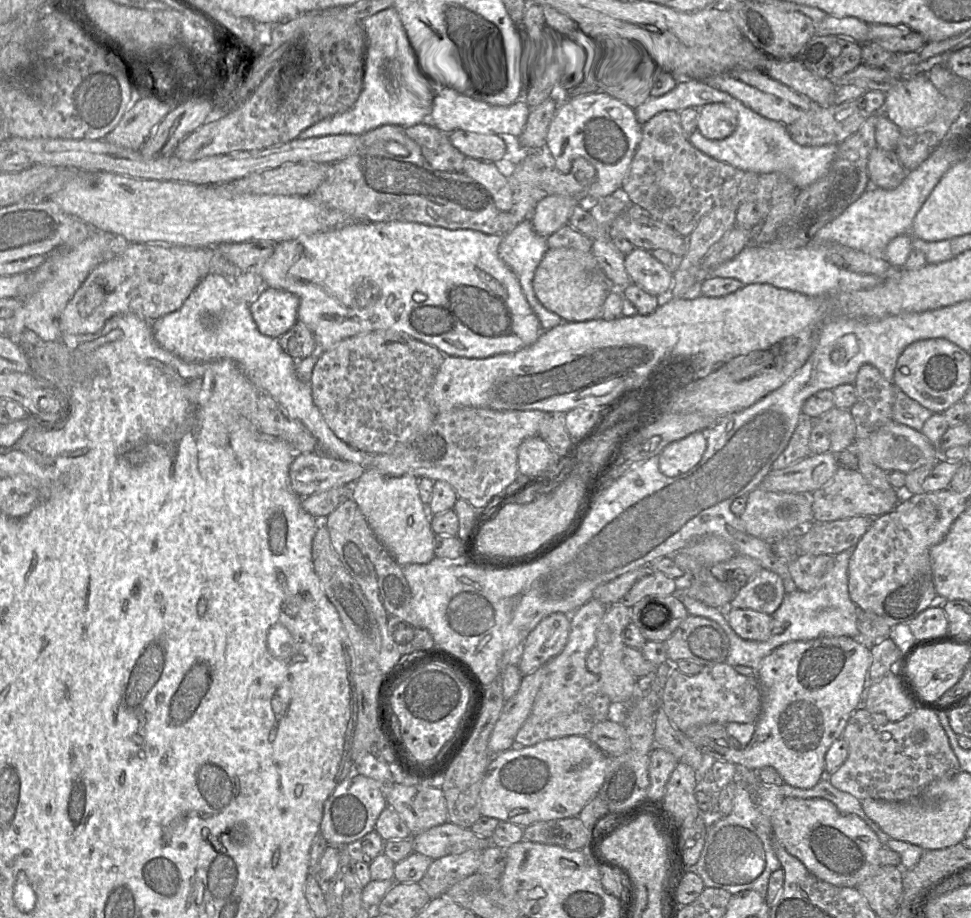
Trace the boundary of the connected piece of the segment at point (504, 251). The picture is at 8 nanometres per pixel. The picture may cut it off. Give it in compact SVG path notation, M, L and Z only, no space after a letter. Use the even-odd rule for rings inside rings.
M529 218L524 219L516 227L507 232L502 242L499 246L499 257L500 259L514 272L517 276L523 294L529 303L531 309L536 314L539 319L541 328L543 331L549 330L560 325L563 319L555 314L554 312L548 310L537 298L533 288L533 279L535 271L541 262L546 251L549 249L547 244L547 237L540 236L533 229L532 223Z

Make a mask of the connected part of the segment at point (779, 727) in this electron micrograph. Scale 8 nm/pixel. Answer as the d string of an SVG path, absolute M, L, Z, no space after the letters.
M824 636L810 641L786 643L766 656L757 670L762 691L762 712L747 746L734 749L729 744L730 736L726 726L720 723L710 723L695 730L688 730L685 735L707 760L723 760L751 771L770 766L780 774L785 784L800 789L813 788L826 776L826 752L835 740L842 737L849 718L863 702L871 663L870 644L860 637Z

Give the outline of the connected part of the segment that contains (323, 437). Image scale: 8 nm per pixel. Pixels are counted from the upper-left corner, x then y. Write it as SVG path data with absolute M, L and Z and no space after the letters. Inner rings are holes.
M209 274L207 275L196 287L195 289L191 292L191 294L189 295L189 297L185 300L185 302L183 303L183 305L176 311L170 313L170 314L166 314L165 316L152 321L152 330L153 330L153 336L156 340L156 342L165 350L173 353L174 355L178 356L179 358L187 361L187 362L197 362L197 363L205 363L205 362L211 362L211 361L216 361L216 360L221 360L221 359L230 359L233 360L235 363L237 363L246 373L246 375L248 376L248 378L251 380L251 382L258 388L259 392L265 392L267 394L269 394L272 398L274 398L278 403L280 403L281 405L283 405L288 411L289 413L297 418L298 420L300 420L307 428L308 430L311 432L311 434L316 438L317 440L317 445L318 445L318 449L320 453L323 453L327 456L336 458L336 459L340 459L340 460L344 460L344 461L348 461L348 462L352 462L352 463L356 463L356 464L361 464L363 466L367 466L367 463L369 462L369 457L373 457L374 455L377 454L369 454L366 452L363 452L361 450L358 450L352 446L350 446L349 444L347 444L346 442L344 442L343 440L341 440L333 431L332 429L329 427L329 425L327 424L327 422L325 421L325 419L323 418L319 408L317 407L317 405L314 402L313 399L313 395L312 395L312 386L311 383L306 383L301 381L296 373L296 365L297 365L297 360L295 358L293 358L291 355L289 355L287 352L285 352L285 350L282 348L280 341L277 338L272 338L269 337L267 335L262 334L259 330L258 327L252 317L252 313L250 310L250 304L246 303L242 298L240 298L239 296L237 296L237 291L236 291L236 286L235 286L235 279L232 277L227 277L221 274ZM224 309L226 309L229 312L229 320L223 324L220 325L216 328L210 328L207 327L203 324L203 314L207 311L223 311Z

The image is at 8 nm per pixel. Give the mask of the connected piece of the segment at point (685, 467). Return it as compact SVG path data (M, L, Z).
M696 431L668 444L657 456L659 470L667 477L677 477L694 468L707 448L703 431Z

